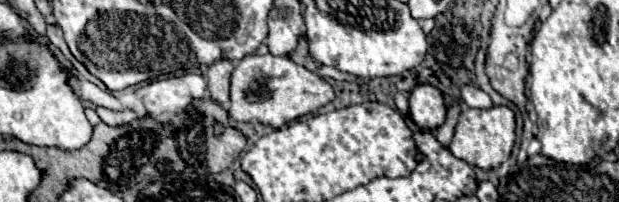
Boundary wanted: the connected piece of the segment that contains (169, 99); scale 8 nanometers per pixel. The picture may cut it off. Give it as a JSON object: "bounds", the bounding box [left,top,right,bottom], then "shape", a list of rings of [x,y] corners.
{"bounds":[138,74,206,118],"shape":[[[184,74],[178,78],[156,80],[142,88],[138,94],[150,116],[170,118],[184,110],[194,98],[206,98],[206,78],[200,74]]]}

